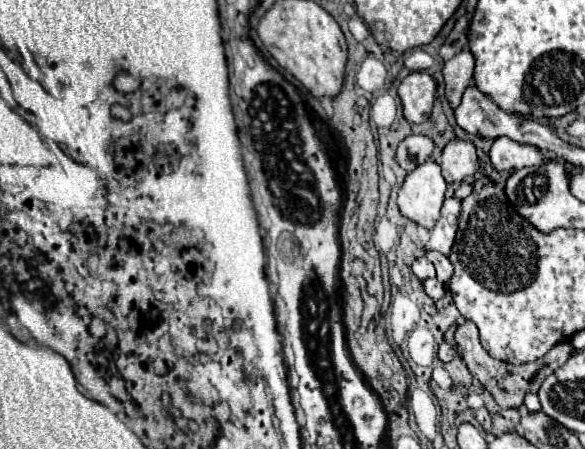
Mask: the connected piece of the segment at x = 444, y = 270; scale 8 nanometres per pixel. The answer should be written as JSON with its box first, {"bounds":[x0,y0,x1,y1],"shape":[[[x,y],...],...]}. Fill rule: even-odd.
{"bounds":[425,251,453,285],"shape":[[[427,251],[425,255],[427,255],[429,261],[433,261],[433,265],[435,265],[435,269],[437,269],[437,279],[439,279],[443,285],[447,285],[449,279],[451,279],[451,275],[453,275],[453,265],[451,265],[451,261],[449,261],[445,255],[437,253],[437,251]]]}

